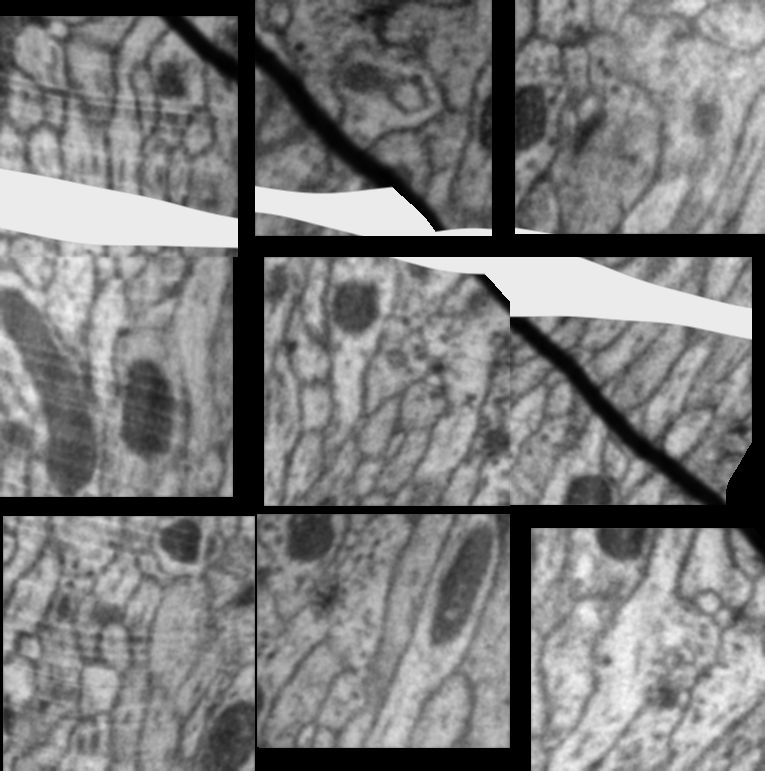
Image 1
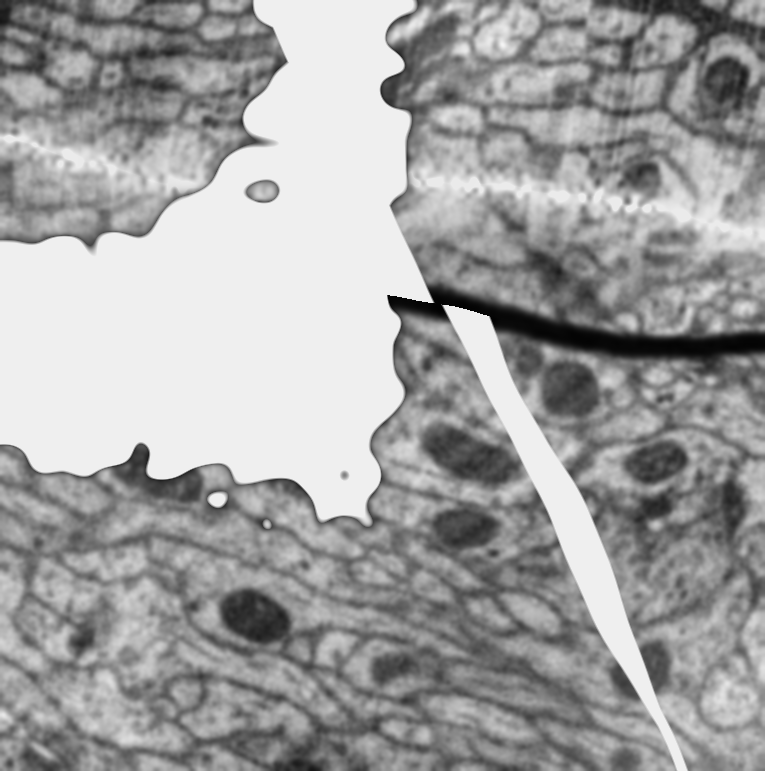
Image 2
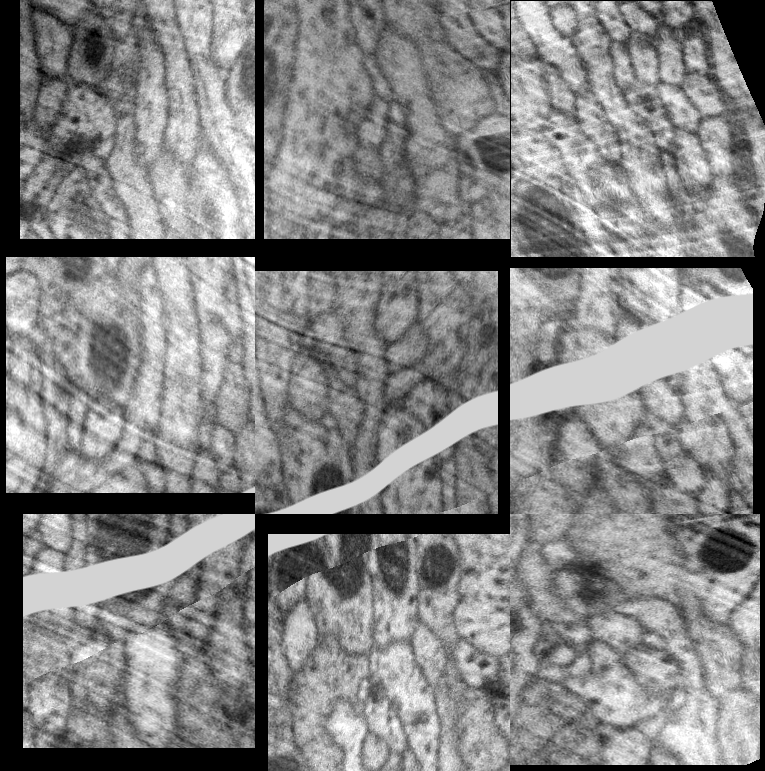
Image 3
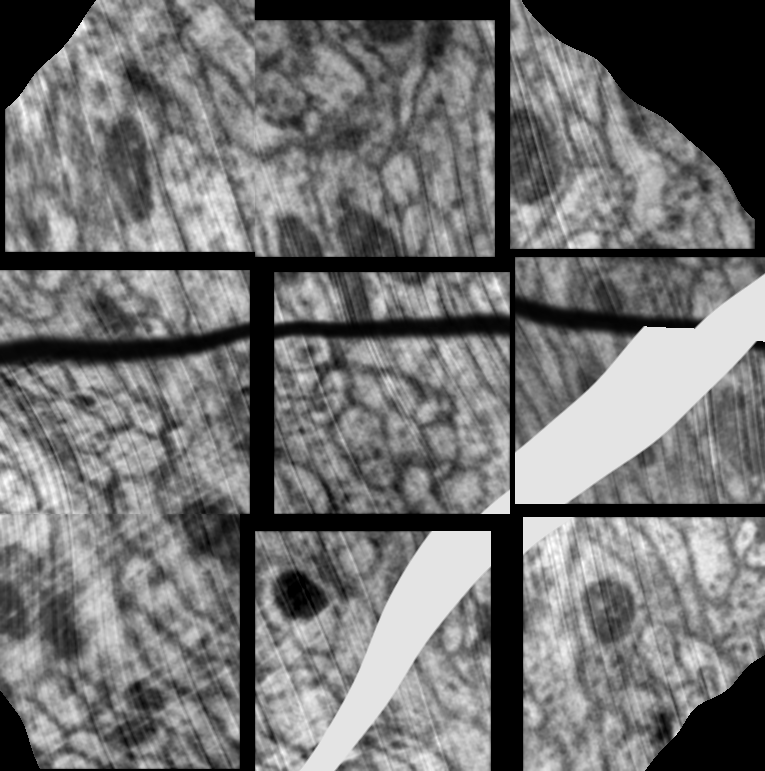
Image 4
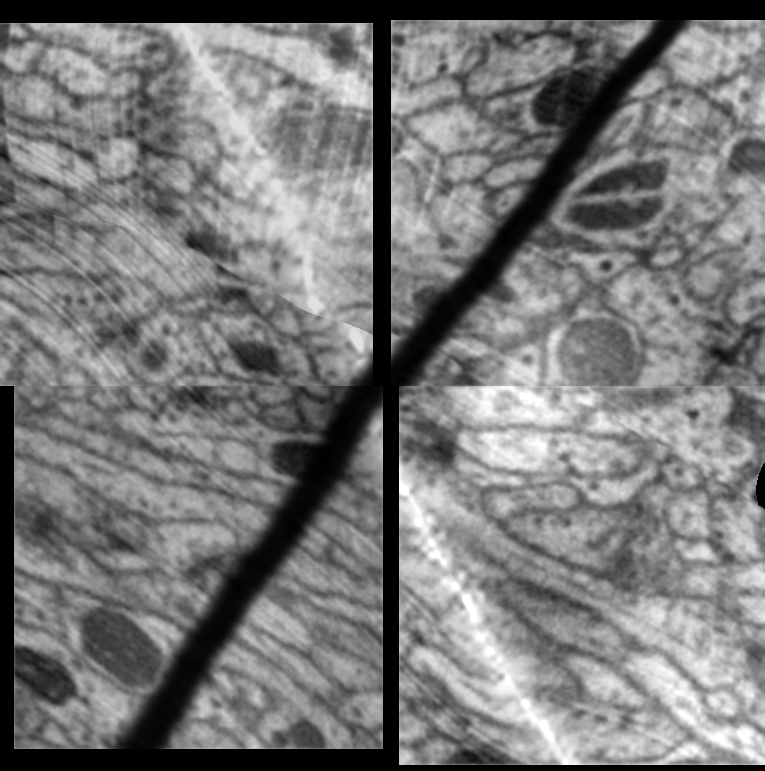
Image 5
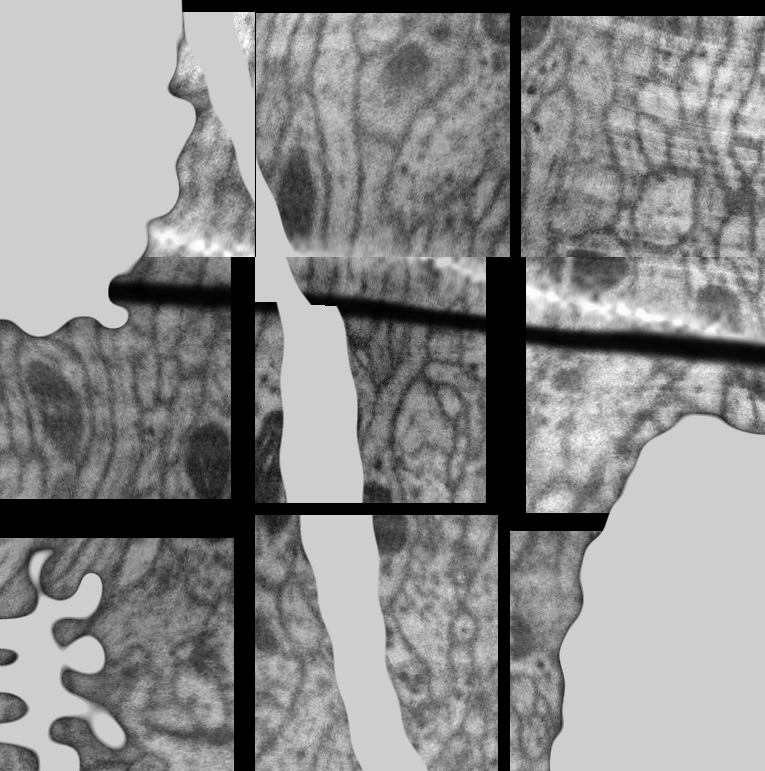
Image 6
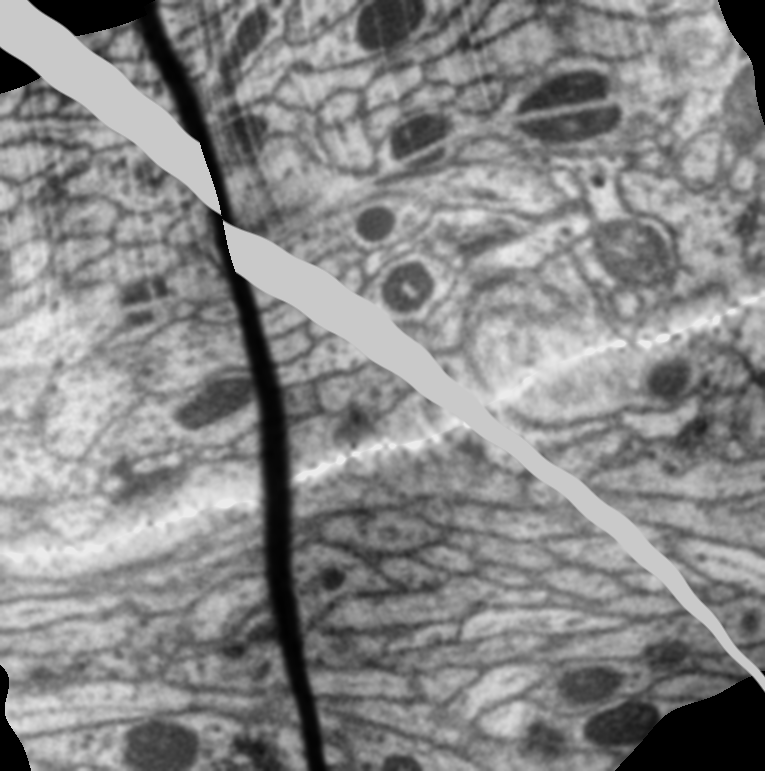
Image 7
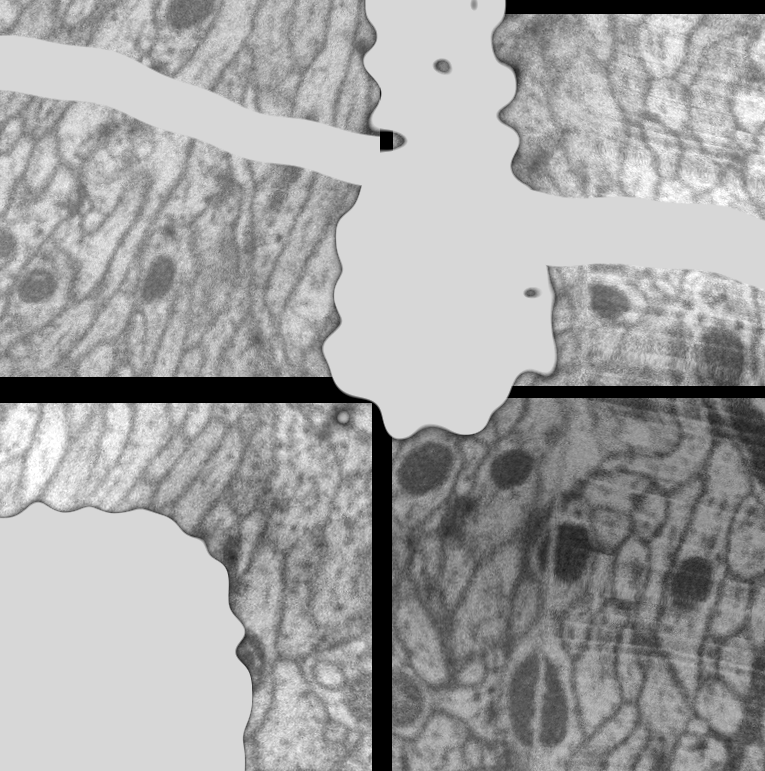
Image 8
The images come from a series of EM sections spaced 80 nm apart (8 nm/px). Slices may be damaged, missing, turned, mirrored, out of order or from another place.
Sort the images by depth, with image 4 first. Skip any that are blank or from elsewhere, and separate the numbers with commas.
4, 3, 6, 2, 1, 8, 7, 5

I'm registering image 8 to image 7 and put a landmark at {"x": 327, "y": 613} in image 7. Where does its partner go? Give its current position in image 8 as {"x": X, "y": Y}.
{"x": 189, "y": 275}

